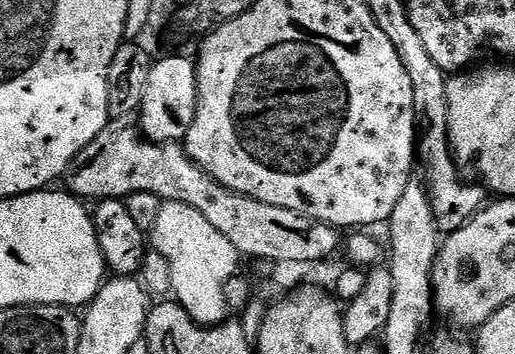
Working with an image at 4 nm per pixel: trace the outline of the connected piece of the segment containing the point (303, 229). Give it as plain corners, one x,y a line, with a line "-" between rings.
135,115
111,117
102,134
70,162
62,184
84,202
123,200
139,192
154,194
161,202
182,202
198,210
218,234
235,246
241,257
252,256
253,261
270,260
276,266
316,264
334,255
336,247
339,249
342,244
341,233
321,220
311,220
301,212
270,206
224,188
188,157
183,143
154,144
144,139

